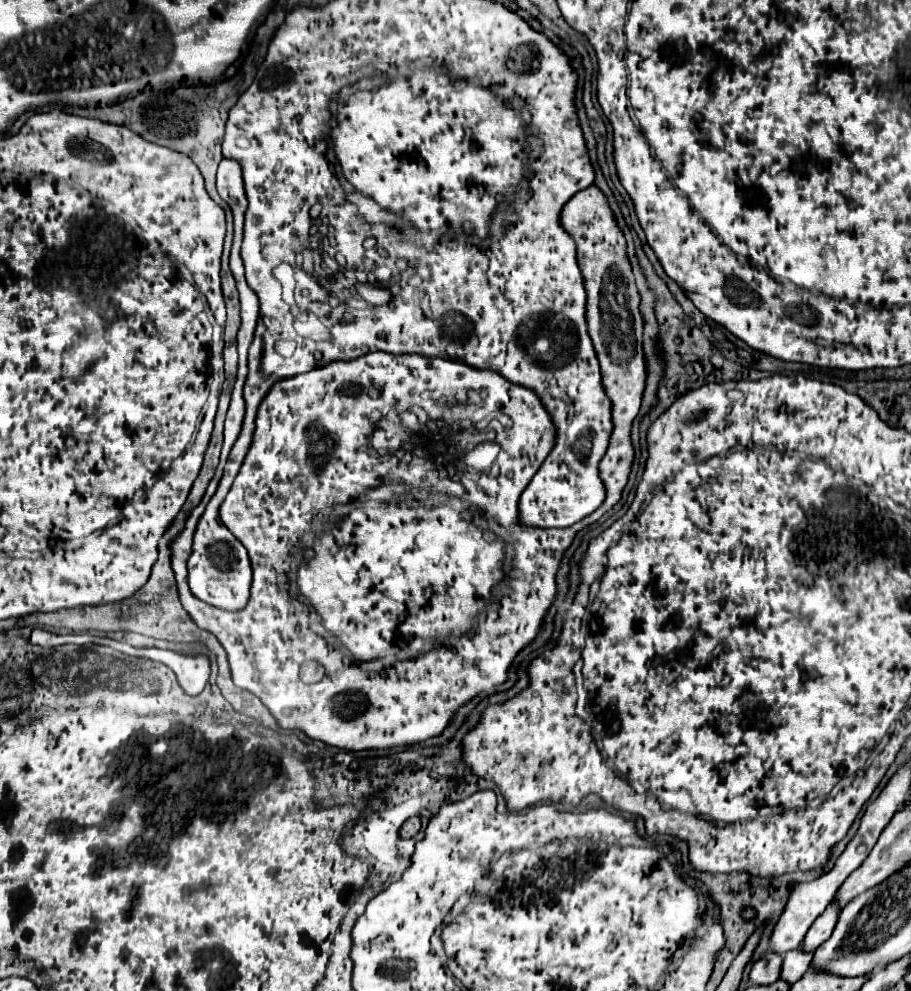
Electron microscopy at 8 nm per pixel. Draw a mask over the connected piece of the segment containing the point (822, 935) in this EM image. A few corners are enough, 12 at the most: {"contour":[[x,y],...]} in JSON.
{"contour":[[830,904],[808,928],[800,950],[812,952],[832,934],[840,908]]}

